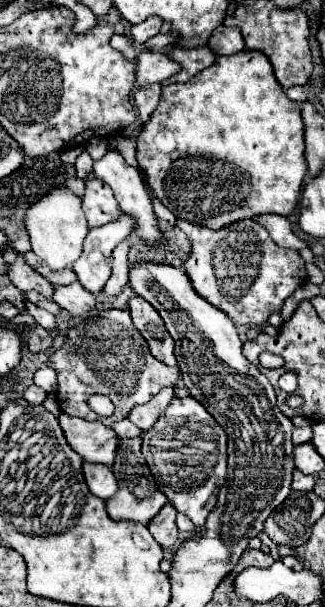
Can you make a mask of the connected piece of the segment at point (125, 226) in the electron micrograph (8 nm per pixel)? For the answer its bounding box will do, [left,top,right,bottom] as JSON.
[74,215,134,293]

